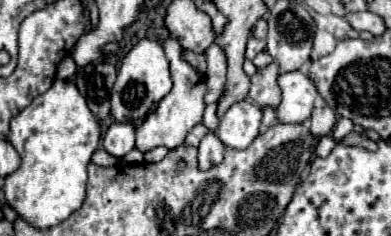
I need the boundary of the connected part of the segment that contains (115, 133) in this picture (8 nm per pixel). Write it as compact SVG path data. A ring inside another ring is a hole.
M112 123L102 141L104 149L112 157L124 157L134 149L134 127L130 123Z

